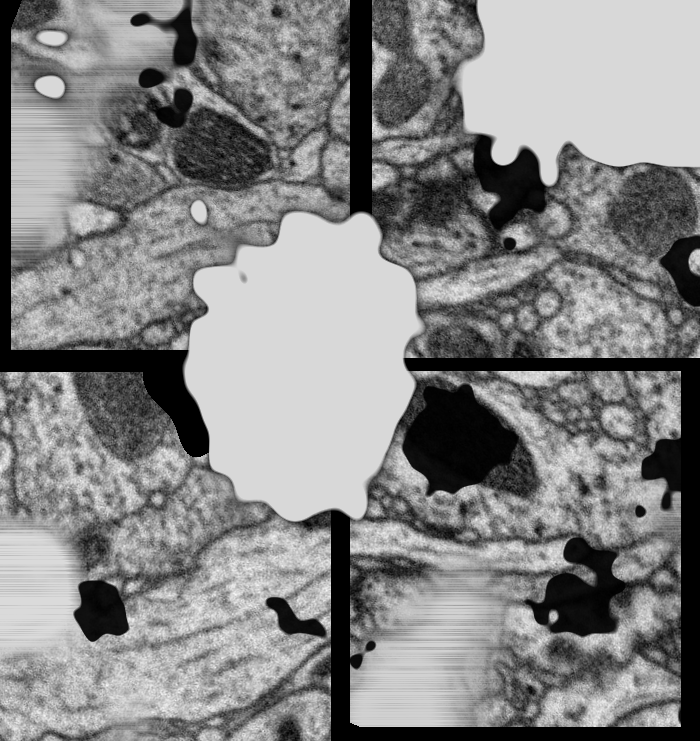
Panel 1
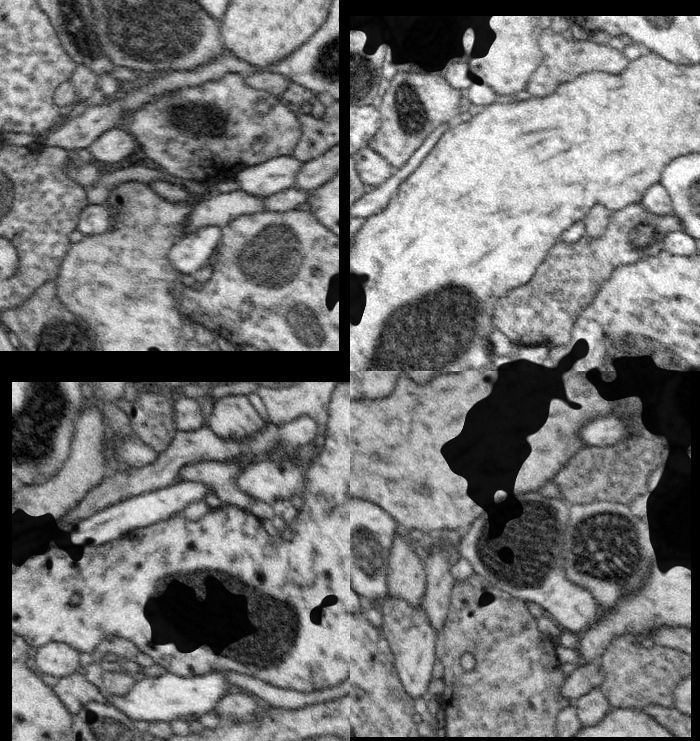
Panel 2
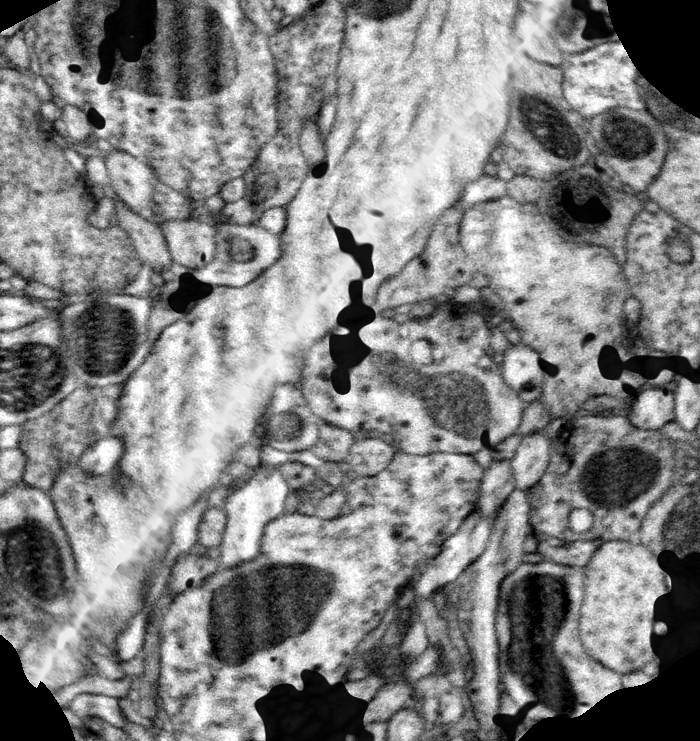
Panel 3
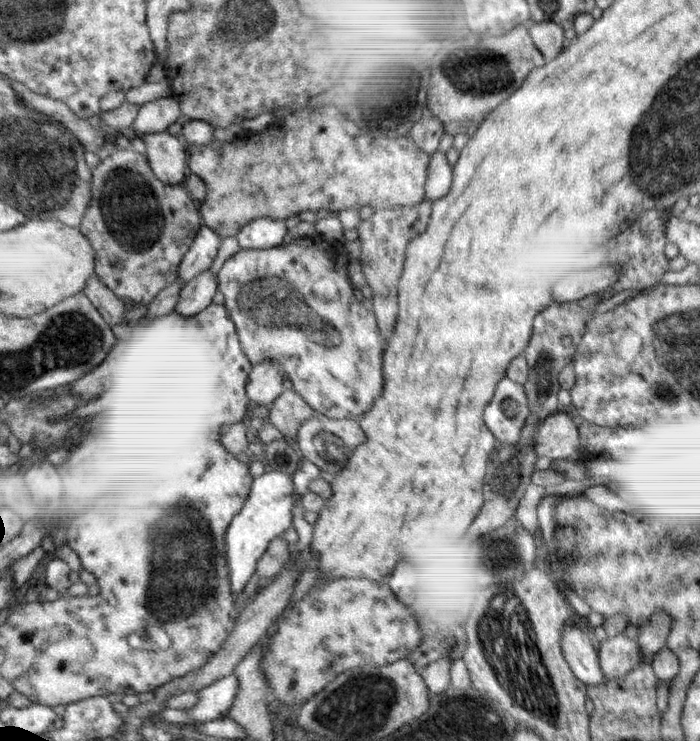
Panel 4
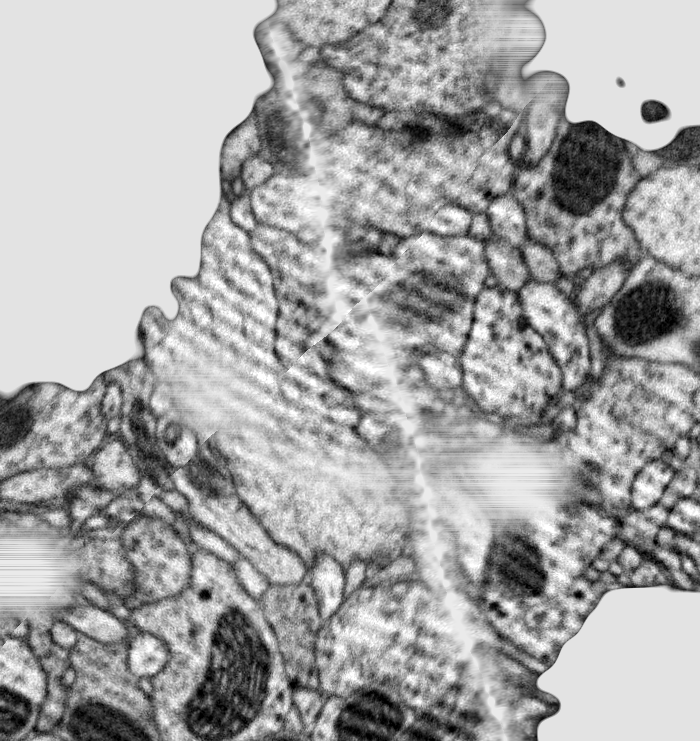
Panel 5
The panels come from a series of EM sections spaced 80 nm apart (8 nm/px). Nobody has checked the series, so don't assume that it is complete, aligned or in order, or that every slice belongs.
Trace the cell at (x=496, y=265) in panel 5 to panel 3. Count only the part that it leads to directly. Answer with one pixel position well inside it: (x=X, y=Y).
(x=498, y=484)

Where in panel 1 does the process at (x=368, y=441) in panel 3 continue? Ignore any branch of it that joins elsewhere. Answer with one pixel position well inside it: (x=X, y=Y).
(x=617, y=421)

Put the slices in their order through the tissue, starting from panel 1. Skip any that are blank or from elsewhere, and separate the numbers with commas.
1, 2, 3, 4, 5

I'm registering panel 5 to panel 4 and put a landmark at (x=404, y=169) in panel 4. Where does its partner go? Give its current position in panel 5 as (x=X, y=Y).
(x=271, y=202)

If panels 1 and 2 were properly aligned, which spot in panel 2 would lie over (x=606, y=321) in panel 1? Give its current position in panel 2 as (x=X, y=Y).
(x=10, y=91)

